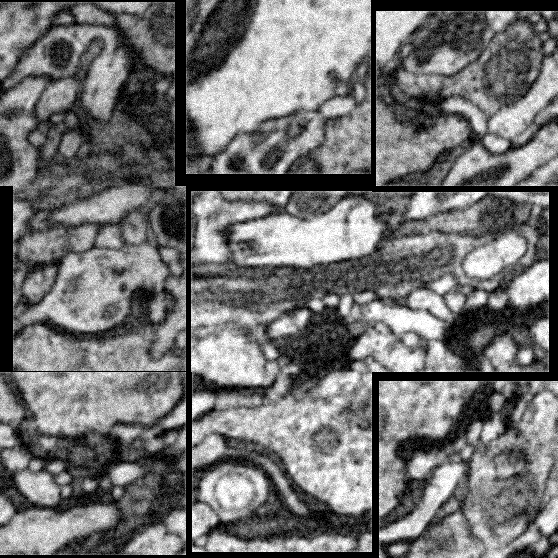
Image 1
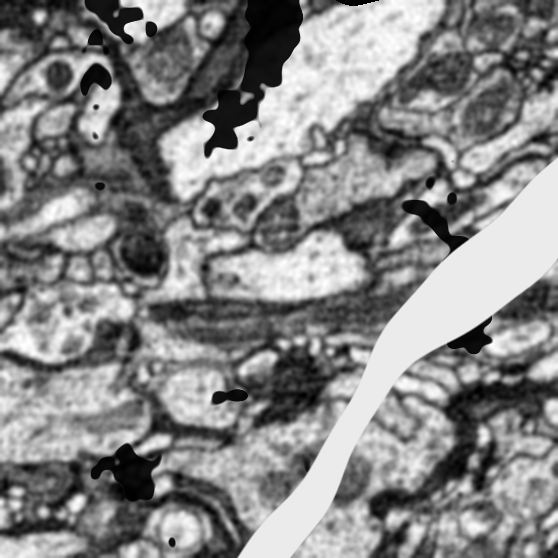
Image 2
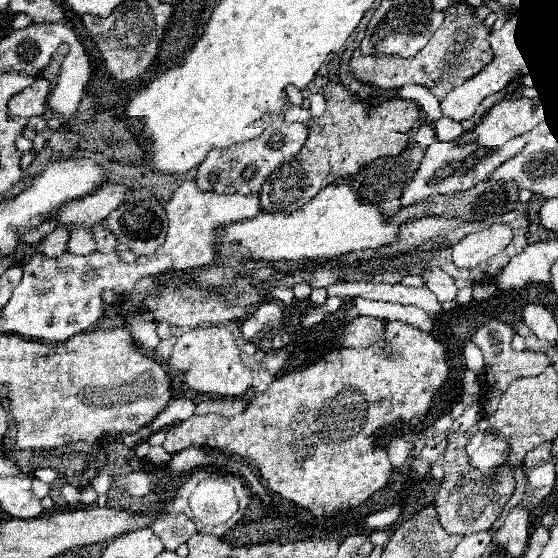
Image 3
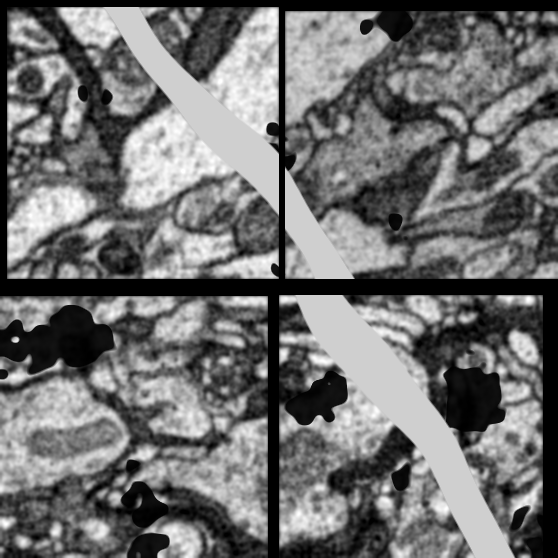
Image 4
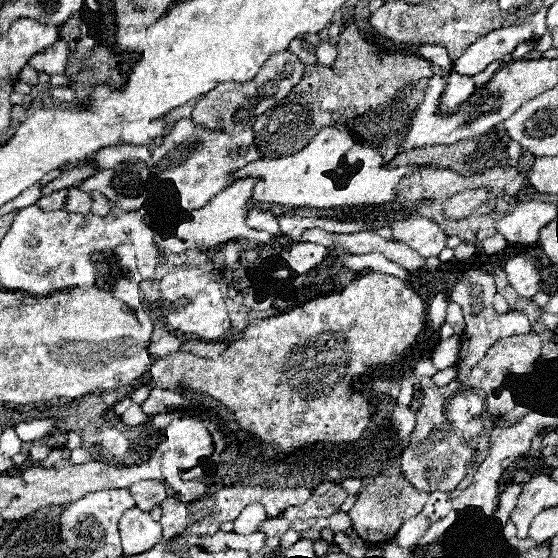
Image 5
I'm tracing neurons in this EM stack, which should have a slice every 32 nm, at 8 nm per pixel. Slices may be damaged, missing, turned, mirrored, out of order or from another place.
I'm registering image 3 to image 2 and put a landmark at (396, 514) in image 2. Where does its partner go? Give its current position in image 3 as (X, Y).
(399, 448)

